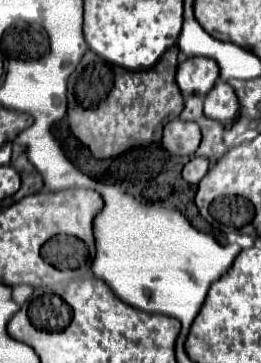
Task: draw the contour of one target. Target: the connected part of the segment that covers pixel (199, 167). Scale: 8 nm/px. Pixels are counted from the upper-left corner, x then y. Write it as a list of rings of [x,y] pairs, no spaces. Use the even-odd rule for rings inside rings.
[[[194,156],[194,158],[184,166],[182,178],[184,178],[188,184],[198,184],[198,182],[204,178],[204,174],[208,172],[208,166],[210,166],[210,162],[208,162],[206,158]]]

